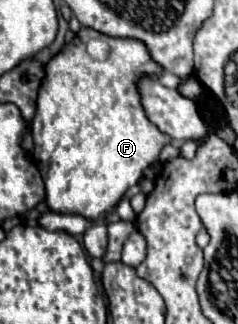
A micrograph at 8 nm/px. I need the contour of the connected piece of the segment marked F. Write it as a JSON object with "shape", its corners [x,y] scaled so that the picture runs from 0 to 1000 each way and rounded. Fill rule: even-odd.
{"shape":[[[336,86],[336,99],[193,198],[193,235],[160,278],[151,358],[134,370],[143,488],[193,568],[193,630],[227,654],[311,654],[361,673],[429,673],[521,593],[571,568],[605,525],[664,494],[689,451],[723,438],[714,420],[664,401],[613,358],[597,296],[580,284],[588,241],[655,241],[689,228],[689,210],[655,198],[605,130],[571,117],[479,117],[387,86]],[[378,117],[429,117],[462,136],[454,185],[395,185],[361,160]]]}

